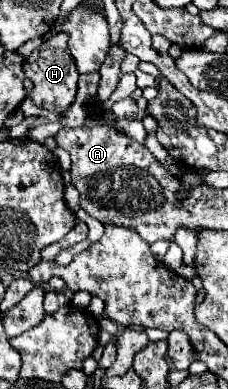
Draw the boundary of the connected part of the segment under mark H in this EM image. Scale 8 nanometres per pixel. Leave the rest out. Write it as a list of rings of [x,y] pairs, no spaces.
[[[55,34],[49,40],[45,40],[45,44],[41,44],[37,50],[33,50],[33,54],[29,58],[25,58],[23,64],[23,72],[29,80],[33,80],[33,90],[29,92],[29,98],[33,100],[35,106],[41,106],[45,110],[53,110],[57,114],[63,114],[75,100],[77,94],[77,66],[75,60],[69,54],[67,48],[67,34]]]

